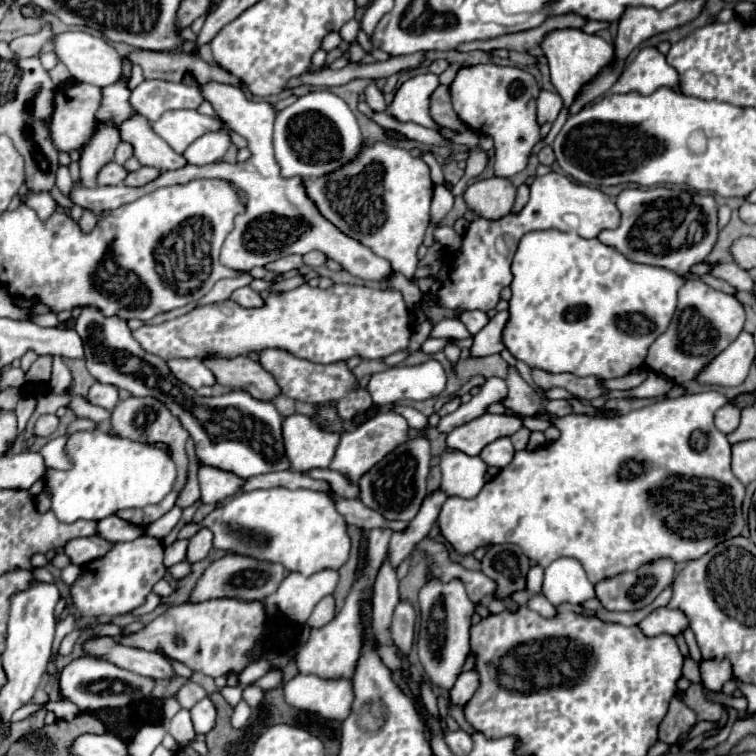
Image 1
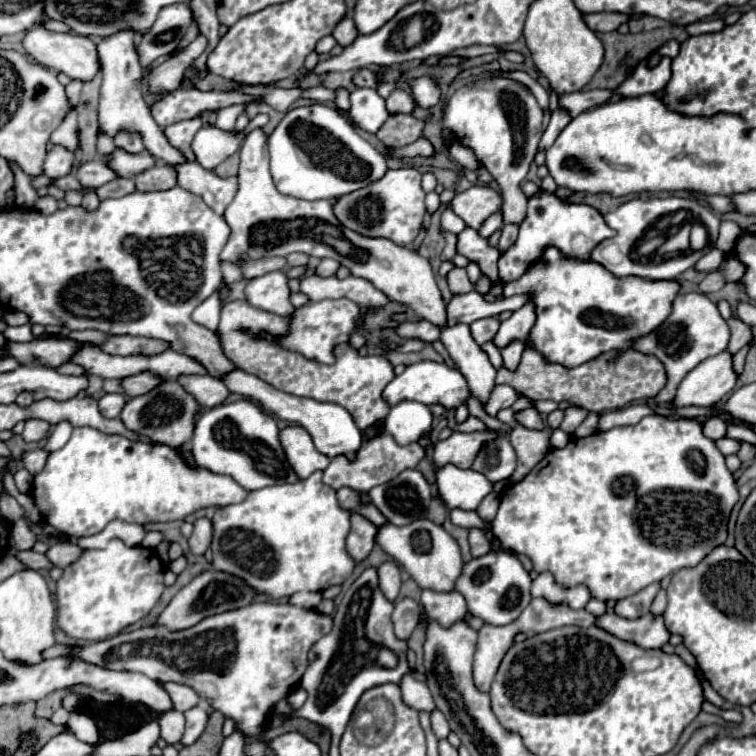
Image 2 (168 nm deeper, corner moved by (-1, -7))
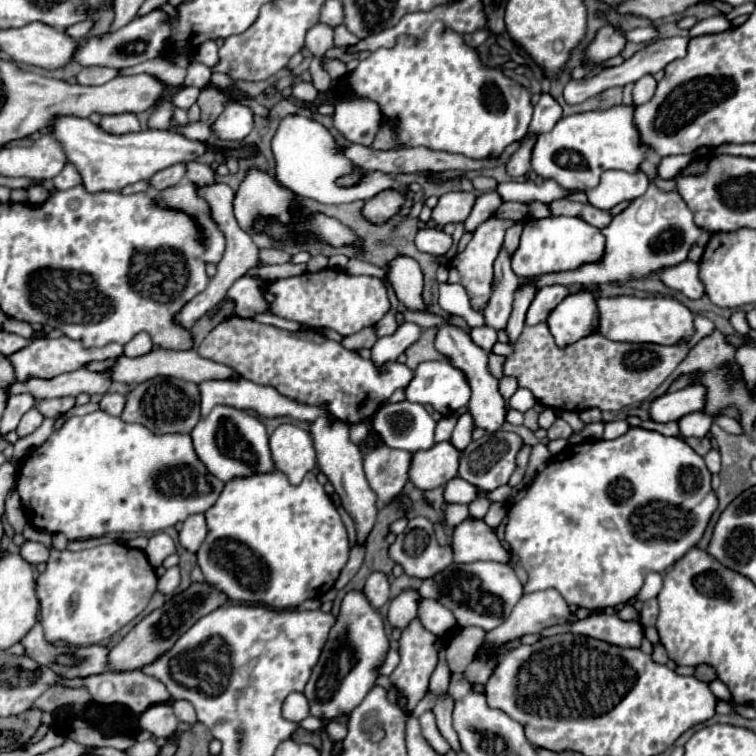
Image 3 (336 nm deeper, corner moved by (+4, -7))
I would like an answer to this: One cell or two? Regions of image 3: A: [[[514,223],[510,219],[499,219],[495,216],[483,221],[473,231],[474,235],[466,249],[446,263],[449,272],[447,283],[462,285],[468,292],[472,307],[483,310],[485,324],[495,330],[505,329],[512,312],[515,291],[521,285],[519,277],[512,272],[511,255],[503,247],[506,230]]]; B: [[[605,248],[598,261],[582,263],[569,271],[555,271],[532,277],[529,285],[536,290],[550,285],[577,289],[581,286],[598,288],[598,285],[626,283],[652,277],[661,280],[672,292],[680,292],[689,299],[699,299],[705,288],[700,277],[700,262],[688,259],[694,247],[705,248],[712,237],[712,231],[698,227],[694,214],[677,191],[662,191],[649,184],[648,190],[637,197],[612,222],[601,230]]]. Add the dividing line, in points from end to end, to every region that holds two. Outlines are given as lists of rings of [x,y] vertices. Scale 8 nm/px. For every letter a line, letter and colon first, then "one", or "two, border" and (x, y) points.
A: two, border (502, 246), (492, 263), (492, 292), (483, 310)
B: two, border (687, 260), (662, 268), (654, 276)

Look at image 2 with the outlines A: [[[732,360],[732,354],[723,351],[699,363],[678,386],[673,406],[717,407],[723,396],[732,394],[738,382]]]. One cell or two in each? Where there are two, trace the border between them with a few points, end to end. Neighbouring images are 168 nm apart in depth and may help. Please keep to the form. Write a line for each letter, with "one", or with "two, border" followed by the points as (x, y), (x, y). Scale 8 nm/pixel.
A: one

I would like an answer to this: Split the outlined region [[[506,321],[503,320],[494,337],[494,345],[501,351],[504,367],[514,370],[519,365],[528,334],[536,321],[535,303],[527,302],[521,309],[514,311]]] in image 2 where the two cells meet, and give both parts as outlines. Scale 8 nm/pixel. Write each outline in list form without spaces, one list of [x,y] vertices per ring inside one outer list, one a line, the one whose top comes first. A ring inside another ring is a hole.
[[[527,302],[512,314],[506,321],[501,322],[499,331],[494,337],[494,345],[499,350],[509,345],[513,340],[527,341],[532,325],[535,325],[536,321],[535,303]]]
[[[513,340],[509,345],[500,349],[504,367],[508,370],[517,368],[526,344],[527,341]]]

